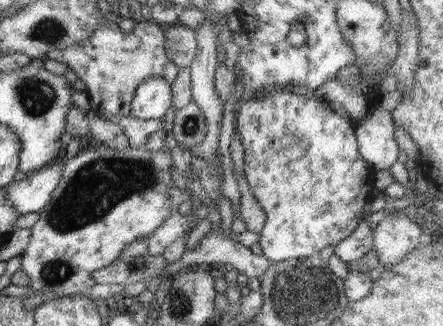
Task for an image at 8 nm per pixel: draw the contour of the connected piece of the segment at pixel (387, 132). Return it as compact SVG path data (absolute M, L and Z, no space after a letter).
M380 105L355 124L360 156L375 171L388 170L398 161L400 147L394 137L394 125L391 112Z

